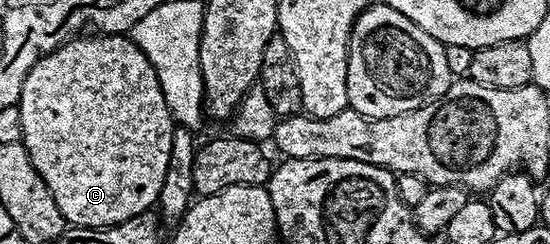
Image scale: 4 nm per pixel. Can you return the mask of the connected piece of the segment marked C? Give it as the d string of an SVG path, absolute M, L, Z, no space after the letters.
M80 35L78 38L72 38L54 52L50 52L49 55L41 56L25 78L18 103L23 127L21 142L27 148L27 153L37 174L41 174L45 186L49 186L68 225L77 228L111 228L114 224L124 224L129 218L140 216L141 213L156 207L161 194L161 186L165 182L165 170L169 166L169 150L173 146L173 134L177 127L169 106L165 102L165 94L161 90L161 82L157 78L155 67L149 62L149 58L145 58L145 54L135 45L135 41L131 39L130 35L94 35Z

